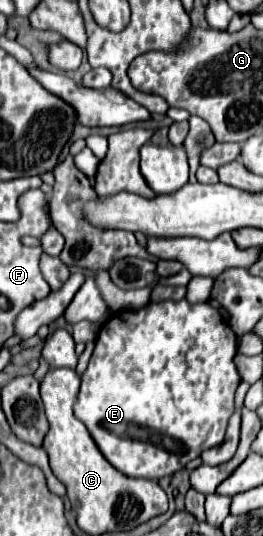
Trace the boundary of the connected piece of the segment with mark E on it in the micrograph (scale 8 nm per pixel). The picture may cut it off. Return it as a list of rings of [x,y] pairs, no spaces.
[[[187,299],[183,301],[163,301],[163,303],[149,303],[143,309],[137,311],[119,311],[115,313],[99,331],[99,337],[95,341],[95,351],[91,355],[89,367],[81,377],[81,391],[79,391],[79,401],[75,405],[75,417],[87,427],[91,433],[93,441],[101,449],[103,457],[121,473],[127,477],[143,477],[143,479],[161,479],[167,475],[173,475],[175,471],[183,469],[189,461],[197,459],[205,449],[211,449],[219,443],[223,443],[227,421],[233,415],[233,399],[235,399],[235,389],[239,385],[239,373],[233,363],[233,357],[237,353],[237,337],[231,331],[231,327],[221,319],[219,309],[215,309],[209,303],[195,303],[189,305]]]

